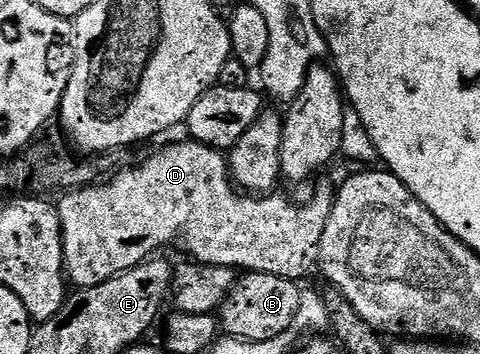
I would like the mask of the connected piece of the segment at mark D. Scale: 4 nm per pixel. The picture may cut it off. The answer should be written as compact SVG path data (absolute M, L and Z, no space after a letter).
M184 138L178 144L169 144L166 148L161 148L158 152L153 152L138 168L125 168L122 172L117 172L109 181L88 184L85 188L75 188L64 193L61 201L56 201L55 207L61 219L61 241L63 242L63 254L65 255L65 275L68 283L74 289L90 288L99 286L107 282L107 278L117 276L121 272L131 270L136 264L141 264L150 259L160 248L165 248L168 244L173 244L176 240L181 240L181 248L185 252L190 252L192 259L198 264L214 264L224 268L234 270L244 270L245 272L262 272L263 274L275 274L279 278L287 278L298 282L309 272L309 267L318 263L321 254L321 239L323 230L327 230L327 218L331 218L333 209L333 198L335 195L334 185L321 184L313 192L313 197L306 204L296 204L293 200L288 200L285 196L278 194L246 194L238 189L236 183L231 179L229 161L224 151L210 146L210 144L200 144L192 138Z

